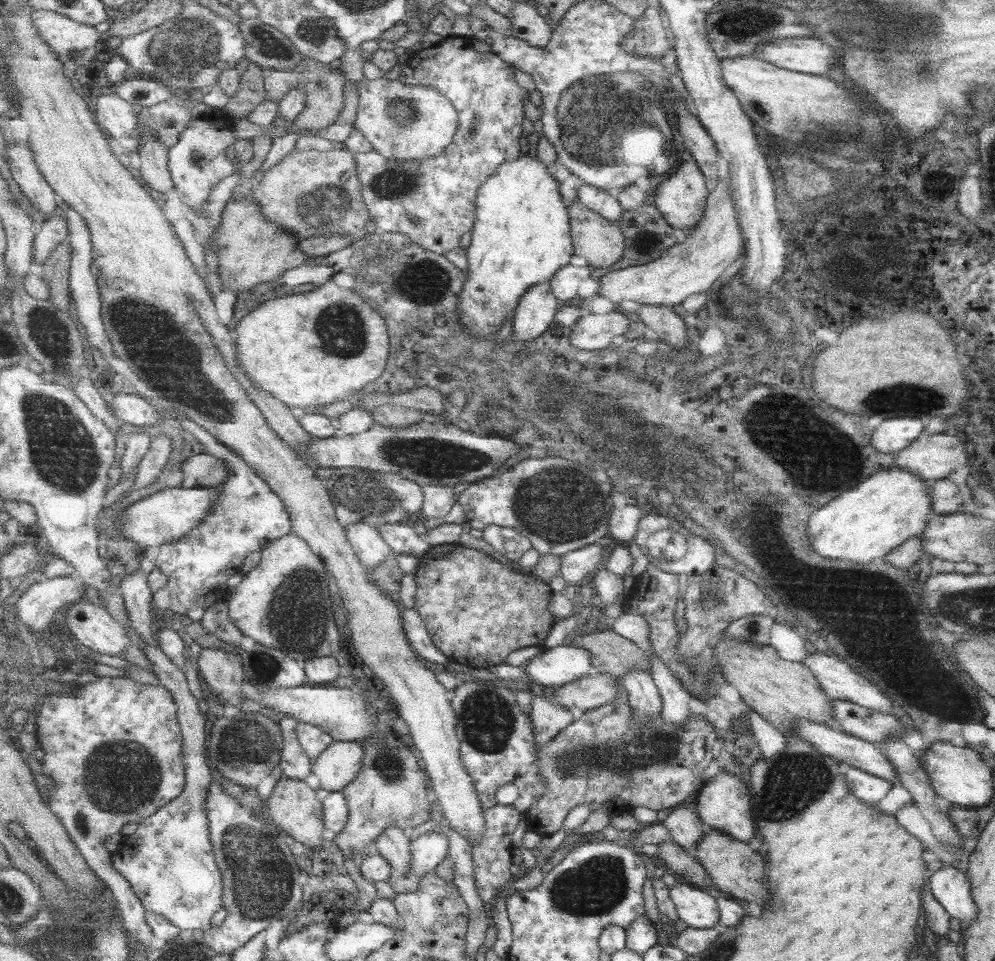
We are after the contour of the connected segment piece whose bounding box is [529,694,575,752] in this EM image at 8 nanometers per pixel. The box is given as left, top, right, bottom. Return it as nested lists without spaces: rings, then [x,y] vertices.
[[[539,694],[531,702],[533,710],[529,712],[533,718],[535,726],[535,740],[539,752],[553,740],[557,738],[569,724],[575,722],[575,716],[571,710],[565,710],[565,706],[557,706],[549,694]]]

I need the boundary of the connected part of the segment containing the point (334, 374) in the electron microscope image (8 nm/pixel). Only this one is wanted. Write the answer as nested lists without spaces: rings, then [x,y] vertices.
[[[329,280],[323,286],[313,286],[313,290],[309,290],[307,294],[293,294],[265,302],[241,320],[237,334],[241,368],[249,372],[249,378],[257,384],[257,388],[281,400],[291,410],[299,408],[307,412],[315,406],[331,406],[341,402],[341,398],[347,394],[361,392],[363,388],[381,378],[389,360],[391,332],[387,320],[359,292],[343,288],[335,280]]]

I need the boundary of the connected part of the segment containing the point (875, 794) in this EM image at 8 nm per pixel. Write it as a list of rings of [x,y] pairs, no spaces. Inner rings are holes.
[[[849,768],[845,772],[847,788],[853,796],[857,796],[863,804],[877,804],[877,800],[883,800],[883,796],[891,790],[891,782],[875,778],[867,772],[861,772],[857,768]]]

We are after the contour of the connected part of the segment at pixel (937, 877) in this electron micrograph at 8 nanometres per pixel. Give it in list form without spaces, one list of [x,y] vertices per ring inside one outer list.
[[[941,866],[929,876],[929,892],[949,918],[967,926],[975,920],[975,904],[971,900],[971,886],[963,872],[953,866]]]

